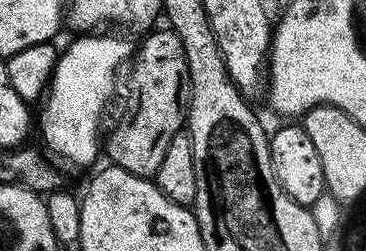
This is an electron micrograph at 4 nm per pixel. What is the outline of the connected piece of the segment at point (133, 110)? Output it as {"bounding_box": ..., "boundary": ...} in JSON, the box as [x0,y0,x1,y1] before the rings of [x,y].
{"bounding_box":[105,29,189,177],"boundary":[[[155,29],[146,36],[143,44],[138,44],[133,55],[135,68],[131,71],[131,100],[127,103],[127,112],[123,120],[105,135],[105,155],[108,155],[114,166],[125,169],[134,175],[154,177],[157,169],[161,169],[161,161],[165,157],[165,149],[169,149],[169,141],[179,131],[184,130],[187,117],[187,99],[189,97],[189,65],[185,61],[185,45],[181,45],[181,37],[170,29]]]}

